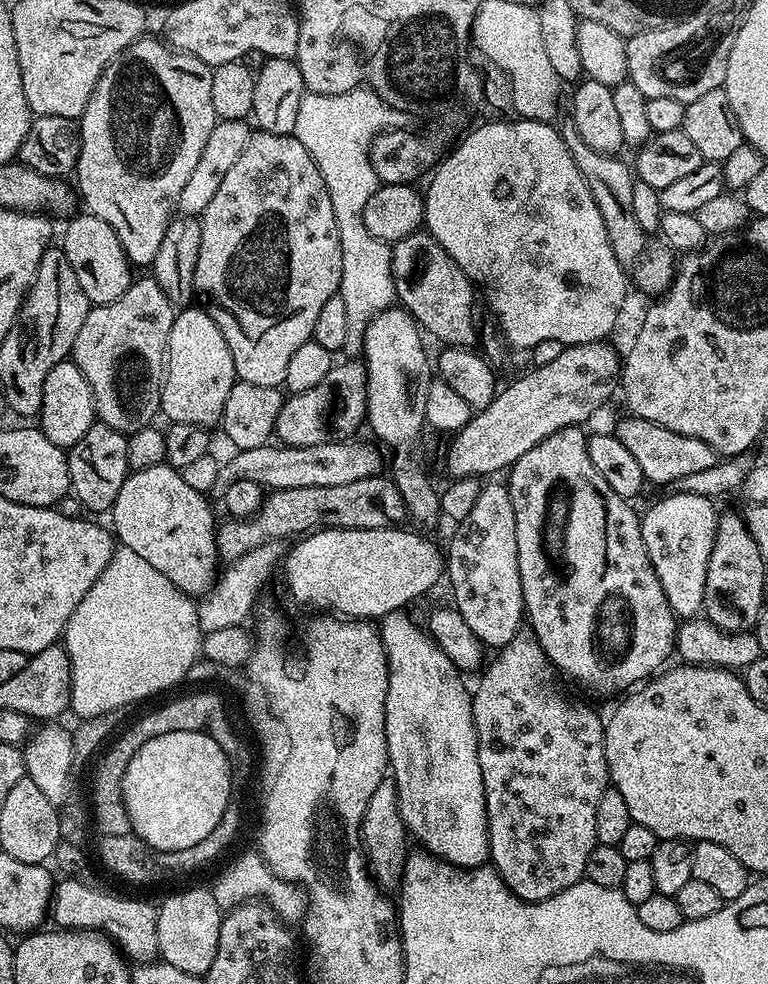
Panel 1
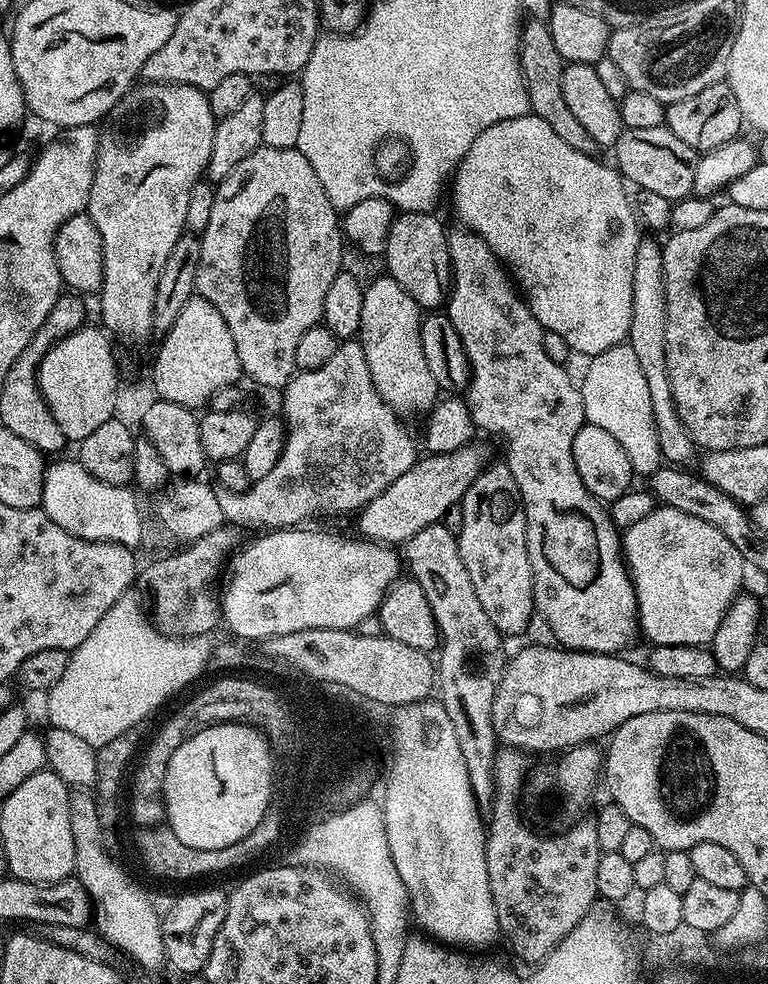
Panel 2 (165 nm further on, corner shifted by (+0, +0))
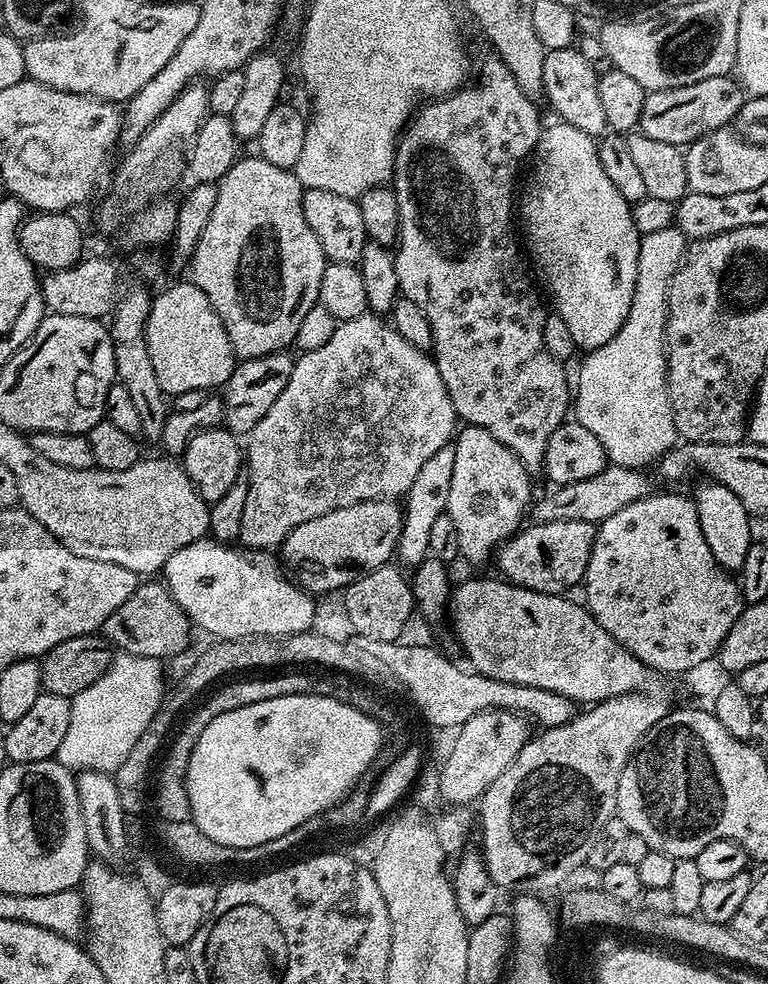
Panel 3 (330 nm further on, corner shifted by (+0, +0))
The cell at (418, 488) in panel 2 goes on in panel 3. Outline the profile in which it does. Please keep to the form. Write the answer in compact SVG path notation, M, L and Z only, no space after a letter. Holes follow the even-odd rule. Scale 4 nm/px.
M392 498L335 508L330 510L330 514L310 518L310 522L302 522L302 526L294 526L294 530L290 530L282 545L283 563L295 583L305 592L335 593L396 556L396 543L402 534L403 521L404 509Z

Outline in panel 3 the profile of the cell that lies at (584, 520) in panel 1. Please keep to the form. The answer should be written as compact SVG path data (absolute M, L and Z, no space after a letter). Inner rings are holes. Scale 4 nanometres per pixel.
M499 58L491 59L481 66L480 81L477 84L469 83L459 92L451 92L449 96L441 96L425 103L408 121L396 141L396 161L392 167L390 181L390 187L398 198L398 243L395 245L394 255L403 299L418 302L418 306L422 306L422 314L426 314L426 322L430 322L432 352L438 366L438 374L442 374L442 382L446 382L446 394L450 394L450 402L457 417L465 425L473 424L486 430L486 434L494 434L494 438L498 438L502 446L509 448L518 457L529 474L536 474L543 469L546 442L550 442L550 434L554 434L554 430L558 430L558 426L565 423L570 416L570 393L563 366L561 361L550 358L546 342L542 342L546 309L536 293L535 286L532 285L531 278L524 273L525 257L522 255L521 245L520 248L516 245L516 232L512 229L512 208L514 212L514 201L518 196L516 179L520 176L524 159L526 164L533 155L536 143L540 141L542 123L540 124L540 112L536 109L537 101L520 89L518 82L514 82L514 74L510 74L508 67Z

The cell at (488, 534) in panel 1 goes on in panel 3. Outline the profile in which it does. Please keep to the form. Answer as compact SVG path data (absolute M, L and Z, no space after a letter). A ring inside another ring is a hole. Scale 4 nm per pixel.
M473 424L455 433L454 474L446 514L454 518L460 554L465 561L484 564L488 560L489 563L500 545L520 531L534 500L532 480L518 457L502 446L494 434L486 434L486 430Z

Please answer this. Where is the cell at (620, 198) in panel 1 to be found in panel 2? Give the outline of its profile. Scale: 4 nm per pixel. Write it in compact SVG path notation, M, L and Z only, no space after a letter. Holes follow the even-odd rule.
M525 19L520 30L520 69L531 115L542 118L542 122L546 122L554 130L554 134L562 138L562 142L574 146L574 150L592 154L598 148L594 138L586 134L582 122L574 118L570 106L566 106L566 98L562 98L562 74L565 63L554 47L554 38L550 38L547 23L542 20Z

